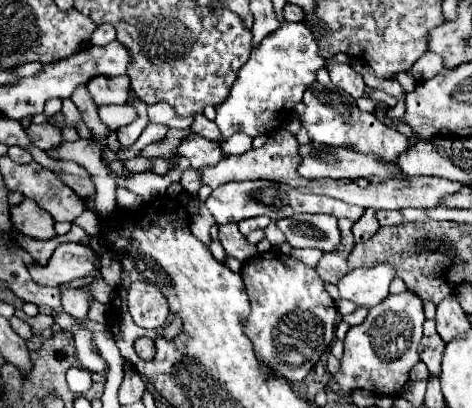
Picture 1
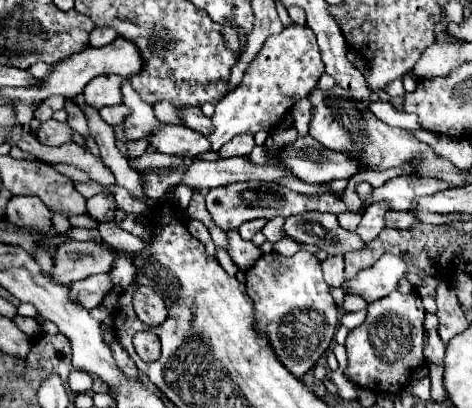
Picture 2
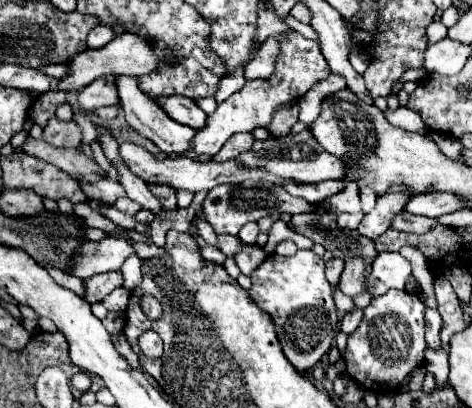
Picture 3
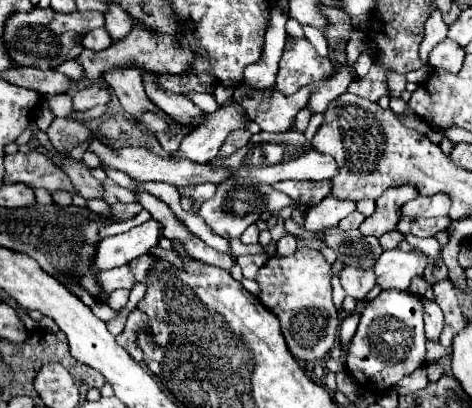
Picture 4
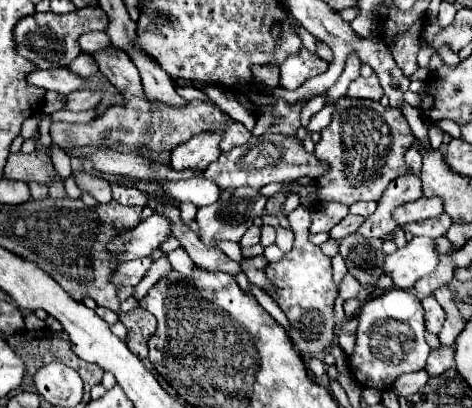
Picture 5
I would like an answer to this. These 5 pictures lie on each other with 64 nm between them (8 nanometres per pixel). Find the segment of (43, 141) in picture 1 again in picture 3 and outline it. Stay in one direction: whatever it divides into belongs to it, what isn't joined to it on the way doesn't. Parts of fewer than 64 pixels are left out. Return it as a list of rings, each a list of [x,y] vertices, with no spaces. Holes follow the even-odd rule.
[[[56,116],[50,118],[48,124],[44,126],[42,138],[56,148],[76,148],[82,140],[80,128],[74,122],[62,122],[56,120]]]

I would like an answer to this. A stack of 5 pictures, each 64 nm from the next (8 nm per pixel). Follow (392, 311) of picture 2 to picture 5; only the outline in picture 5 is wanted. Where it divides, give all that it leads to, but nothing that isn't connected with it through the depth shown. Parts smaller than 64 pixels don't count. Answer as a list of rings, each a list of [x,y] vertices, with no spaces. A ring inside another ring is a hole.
[[[392,288],[370,298],[358,314],[358,322],[356,346],[348,356],[348,368],[360,386],[388,390],[398,376],[424,368],[430,346],[424,340],[424,312],[416,292]]]

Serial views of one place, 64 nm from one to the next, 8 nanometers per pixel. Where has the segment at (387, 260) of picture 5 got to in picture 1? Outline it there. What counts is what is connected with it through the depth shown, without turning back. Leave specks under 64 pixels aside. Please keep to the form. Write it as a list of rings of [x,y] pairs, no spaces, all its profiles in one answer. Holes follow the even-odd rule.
[[[380,264],[376,268],[354,268],[340,282],[338,290],[344,300],[356,306],[372,308],[388,296],[388,286],[394,280],[394,268],[390,264]]]

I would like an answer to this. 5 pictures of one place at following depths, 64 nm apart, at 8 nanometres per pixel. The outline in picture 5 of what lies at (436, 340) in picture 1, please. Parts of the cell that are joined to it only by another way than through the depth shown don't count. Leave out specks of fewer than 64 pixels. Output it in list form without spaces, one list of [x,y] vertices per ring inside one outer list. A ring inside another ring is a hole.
[[[424,298],[422,306],[424,306],[426,332],[438,334],[442,330],[442,324],[444,324],[444,310],[440,308],[440,304],[438,304],[436,298]]]

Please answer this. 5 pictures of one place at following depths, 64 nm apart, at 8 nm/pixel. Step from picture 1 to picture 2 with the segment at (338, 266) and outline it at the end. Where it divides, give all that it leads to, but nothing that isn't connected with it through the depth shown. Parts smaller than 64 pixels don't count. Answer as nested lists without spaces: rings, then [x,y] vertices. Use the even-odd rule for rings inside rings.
[[[352,212],[340,214],[340,216],[338,216],[338,222],[340,222],[340,226],[342,226],[344,230],[354,232],[356,226],[358,226],[358,222],[360,222],[360,214],[352,214]],[[329,256],[321,263],[322,274],[324,280],[330,284],[330,286],[342,286],[344,284],[344,256]]]

